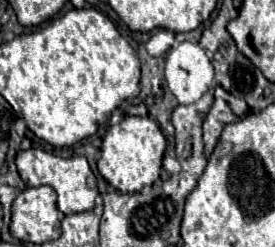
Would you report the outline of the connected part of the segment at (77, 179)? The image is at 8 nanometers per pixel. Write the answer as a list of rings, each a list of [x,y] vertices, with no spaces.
[[[22,150],[16,156],[16,168],[20,178],[26,182],[26,186],[42,186],[48,184],[58,192],[58,210],[64,214],[72,212],[86,212],[94,208],[94,200],[98,196],[96,188],[96,176],[90,170],[88,162],[84,156],[74,156],[74,158],[60,158],[54,154],[48,154],[44,150]]]

